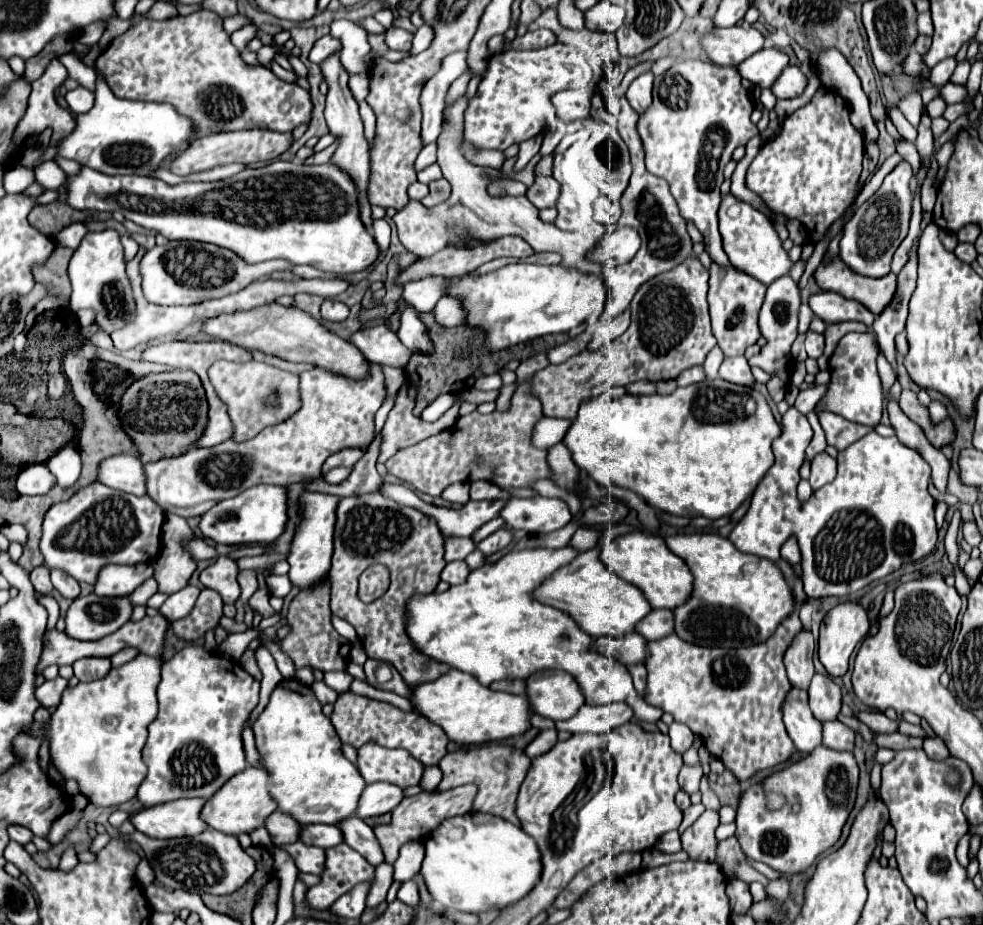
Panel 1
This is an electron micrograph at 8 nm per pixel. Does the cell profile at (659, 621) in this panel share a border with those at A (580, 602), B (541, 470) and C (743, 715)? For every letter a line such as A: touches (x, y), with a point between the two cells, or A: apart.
A: touches (641, 618)
B: apart
C: touches (662, 637)

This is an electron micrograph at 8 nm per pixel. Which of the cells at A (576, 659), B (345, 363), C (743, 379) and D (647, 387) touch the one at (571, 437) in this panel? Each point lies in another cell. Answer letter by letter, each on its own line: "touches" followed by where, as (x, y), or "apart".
A: apart
B: apart
C: touches (735, 383)
D: touches (636, 394)

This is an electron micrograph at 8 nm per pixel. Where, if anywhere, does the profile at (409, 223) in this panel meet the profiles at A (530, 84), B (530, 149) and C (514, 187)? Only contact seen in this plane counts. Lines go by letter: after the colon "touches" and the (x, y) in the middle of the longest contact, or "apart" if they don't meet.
A: touches (463, 118)
B: touches (514, 164)
C: touches (504, 195)

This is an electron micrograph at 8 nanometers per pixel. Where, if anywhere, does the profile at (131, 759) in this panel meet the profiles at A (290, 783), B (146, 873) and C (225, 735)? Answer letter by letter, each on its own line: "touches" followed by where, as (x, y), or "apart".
A: apart
B: apart
C: touches (147, 730)

